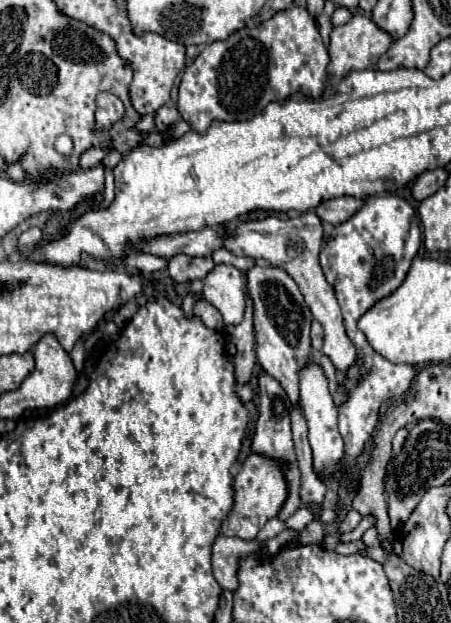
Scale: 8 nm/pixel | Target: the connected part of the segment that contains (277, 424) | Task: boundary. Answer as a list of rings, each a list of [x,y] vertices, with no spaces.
[[[265,371],[259,375],[259,419],[257,419],[257,429],[255,429],[255,437],[251,443],[251,449],[255,453],[279,459],[281,463],[287,463],[287,481],[289,481],[289,497],[279,513],[281,521],[287,521],[301,505],[299,499],[299,469],[297,469],[297,461],[295,461],[295,451],[293,451],[293,439],[291,439],[291,421],[289,421],[289,397],[287,393],[283,393],[283,387],[279,385],[279,381],[275,381],[271,375],[267,375]]]

